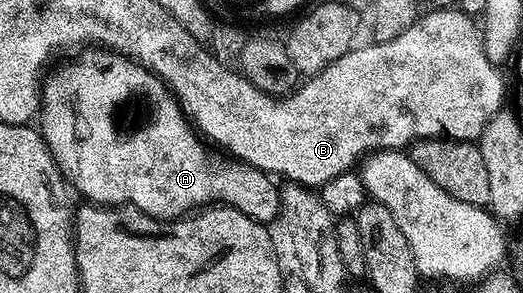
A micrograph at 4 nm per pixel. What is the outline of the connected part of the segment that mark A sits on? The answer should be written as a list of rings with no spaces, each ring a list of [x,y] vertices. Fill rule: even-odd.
[[[94,49],[89,53],[83,54],[82,60],[79,63],[74,63],[70,67],[63,69],[59,75],[54,76],[50,84],[45,84],[44,92],[40,97],[40,120],[42,119],[42,127],[40,126],[40,134],[46,140],[46,146],[54,155],[54,162],[58,164],[62,174],[69,186],[75,192],[79,191],[82,195],[87,195],[87,200],[90,200],[96,205],[129,205],[138,207],[144,213],[148,213],[154,219],[177,219],[187,213],[193,212],[195,209],[201,208],[203,205],[229,205],[237,209],[240,213],[250,215],[257,223],[271,224],[277,217],[278,211],[281,208],[281,201],[279,199],[280,187],[271,176],[266,172],[256,169],[251,163],[243,163],[235,161],[233,158],[226,157],[226,160],[220,161],[213,159],[212,156],[206,153],[207,144],[200,138],[199,132],[192,126],[189,118],[178,106],[178,100],[170,94],[169,87],[158,78],[157,75],[152,74],[151,71],[144,67],[138,66],[133,59],[125,55],[116,55],[113,52],[108,52],[104,49]],[[129,95],[143,95],[146,98],[146,103],[150,106],[150,120],[143,125],[139,131],[134,131],[131,135],[125,135],[122,131],[117,131],[114,128],[114,114],[118,111],[118,106],[125,101]]]

